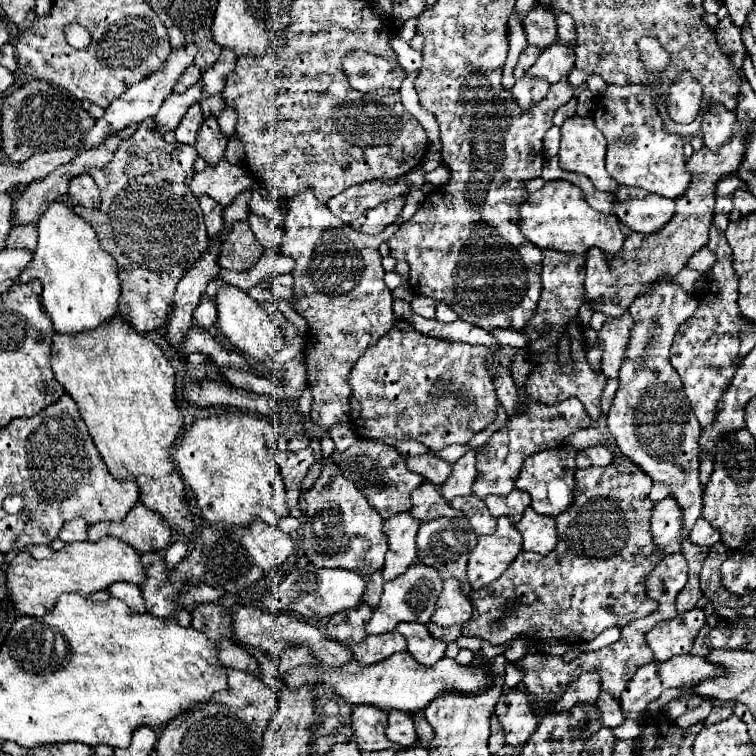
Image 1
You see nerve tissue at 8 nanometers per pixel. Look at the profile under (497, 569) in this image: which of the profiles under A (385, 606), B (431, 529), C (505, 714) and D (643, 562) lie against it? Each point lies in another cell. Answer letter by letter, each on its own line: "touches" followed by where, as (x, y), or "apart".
A: apart
B: touches (467, 564)
C: apart
D: touches (500, 574)

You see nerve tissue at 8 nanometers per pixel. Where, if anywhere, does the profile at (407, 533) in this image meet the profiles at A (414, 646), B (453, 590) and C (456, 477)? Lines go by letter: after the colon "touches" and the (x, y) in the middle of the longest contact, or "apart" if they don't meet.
A: apart
B: apart
C: apart

